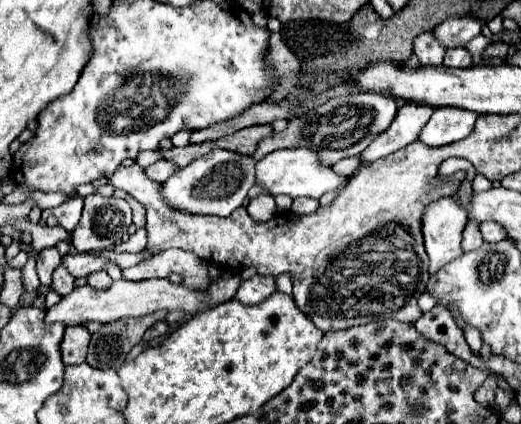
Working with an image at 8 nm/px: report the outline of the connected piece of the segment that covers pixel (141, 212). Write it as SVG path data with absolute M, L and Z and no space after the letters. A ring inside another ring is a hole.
M127 195L127 198L125 198L125 200L129 203L132 209L133 224L138 229L144 228L146 225L146 210L136 199L129 197L131 196Z

